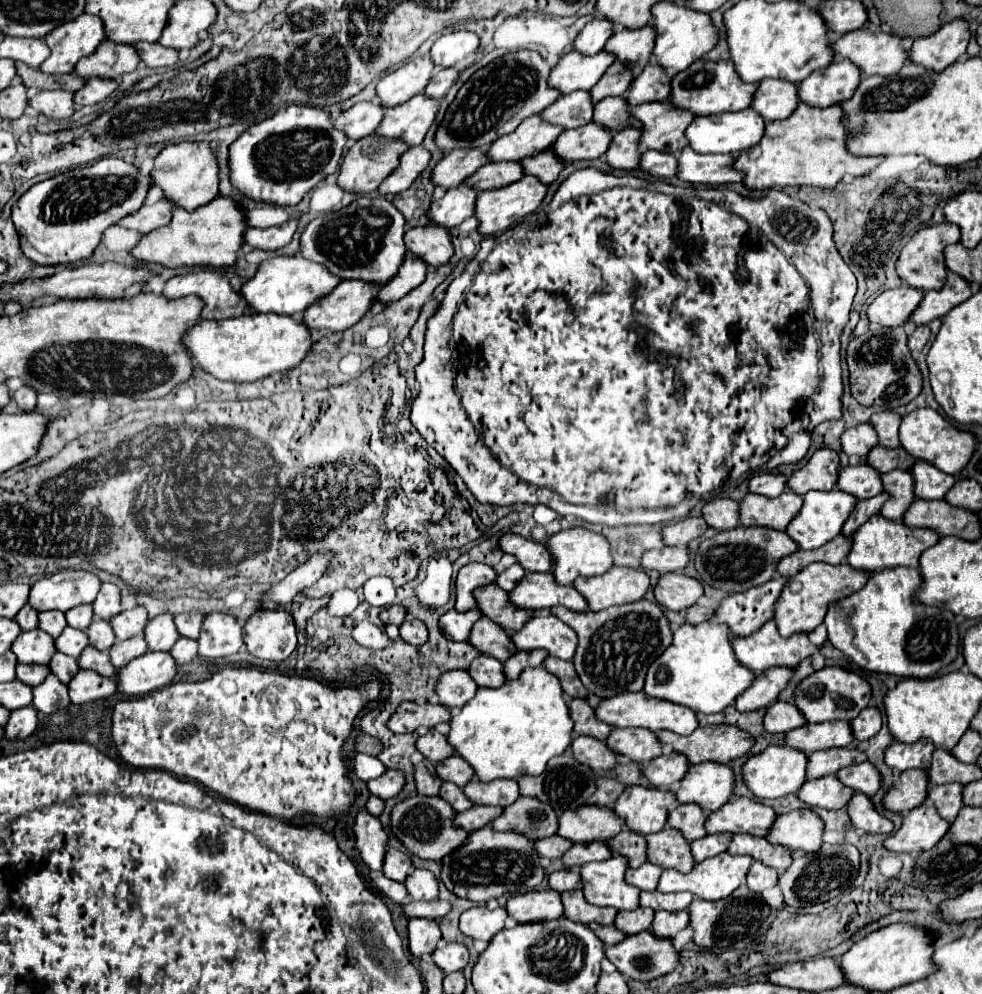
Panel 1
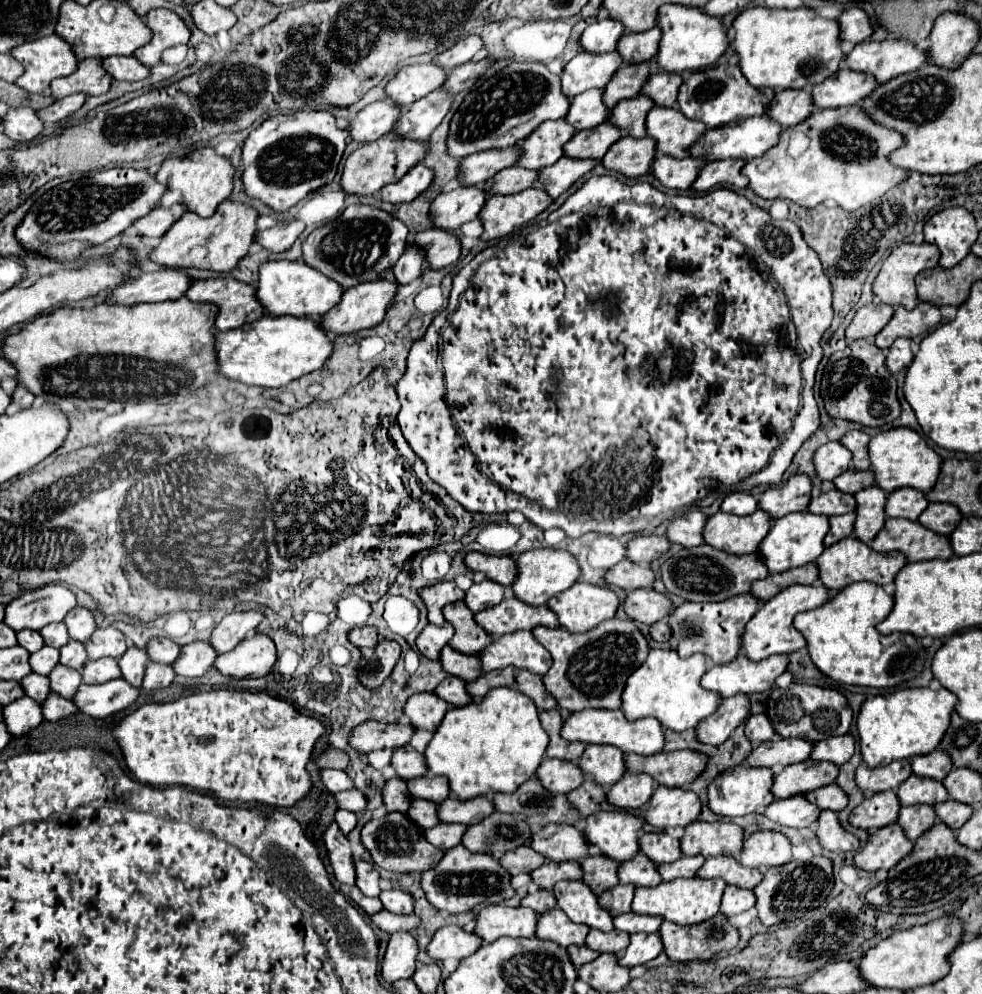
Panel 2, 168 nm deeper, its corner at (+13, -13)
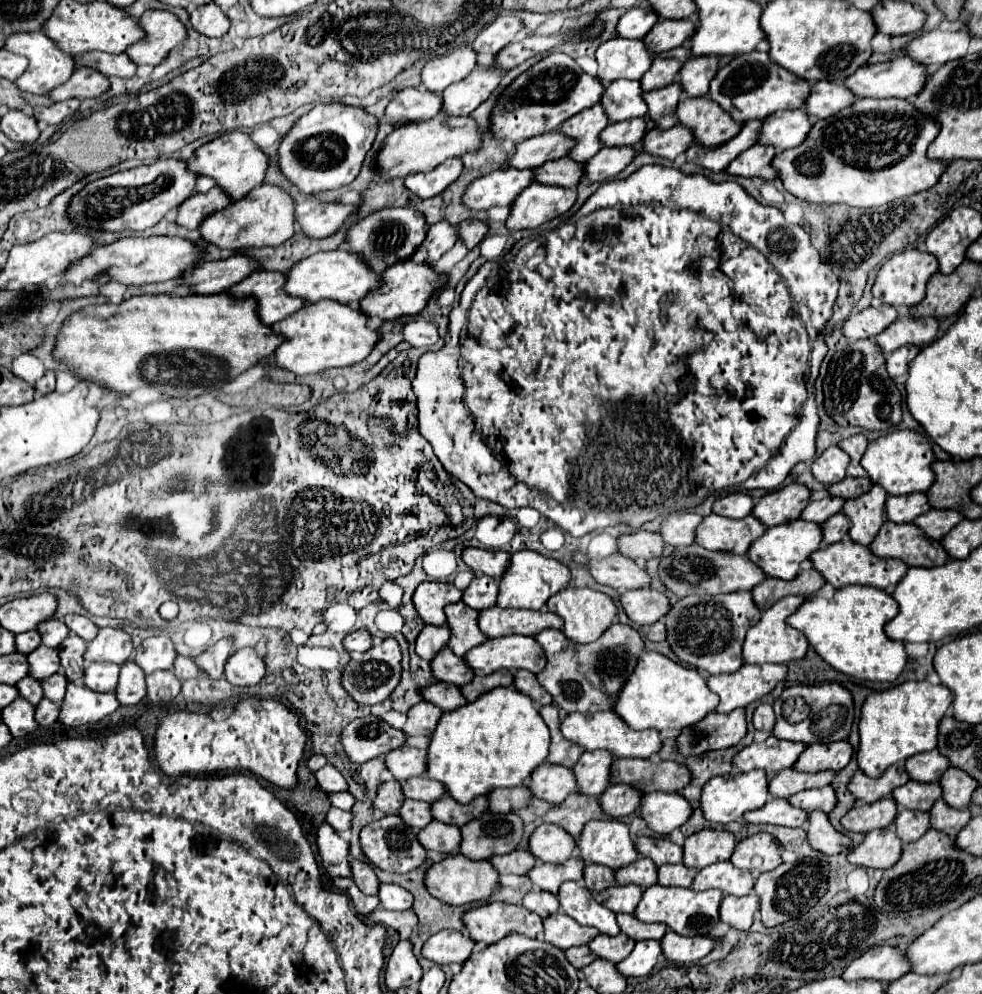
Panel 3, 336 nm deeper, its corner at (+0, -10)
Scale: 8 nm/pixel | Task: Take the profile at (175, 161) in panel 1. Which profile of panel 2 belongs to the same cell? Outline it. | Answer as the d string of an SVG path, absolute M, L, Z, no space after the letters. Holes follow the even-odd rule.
M200 148L184 158L166 158L156 174L156 180L168 186L168 190L180 190L182 204L186 206L186 210L206 218L206 216L212 216L216 206L230 196L232 174L234 174L234 168L226 158L218 156L212 148Z

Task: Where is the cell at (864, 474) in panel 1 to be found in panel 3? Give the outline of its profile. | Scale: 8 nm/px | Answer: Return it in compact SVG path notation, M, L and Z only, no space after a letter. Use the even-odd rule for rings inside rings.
M825 497L825 499L821 499L821 501L813 501L813 503L809 503L809 505L803 509L803 513L801 513L799 519L811 521L811 523L823 523L823 521L827 521L831 515L839 513L841 507L843 507L843 503L845 503L845 499L839 499L839 497Z

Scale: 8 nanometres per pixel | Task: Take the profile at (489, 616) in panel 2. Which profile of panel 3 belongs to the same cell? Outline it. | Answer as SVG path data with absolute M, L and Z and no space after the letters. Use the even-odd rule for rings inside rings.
M489 607L479 613L481 631L495 639L505 635L537 635L543 629L561 629L563 619L551 611L503 611Z

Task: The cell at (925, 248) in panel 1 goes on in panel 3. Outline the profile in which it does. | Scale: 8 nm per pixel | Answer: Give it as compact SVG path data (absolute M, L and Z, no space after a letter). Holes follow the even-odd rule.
M905 249L901 253L895 253L879 271L875 277L875 283L871 287L873 297L877 297L881 303L893 305L893 307L911 307L923 301L925 295L925 283L927 279L937 273L935 257L927 255L925 251L919 249Z

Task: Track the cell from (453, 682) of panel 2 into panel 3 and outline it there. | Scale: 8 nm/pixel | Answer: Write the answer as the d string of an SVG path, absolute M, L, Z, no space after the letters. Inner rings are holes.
M433 683L423 691L423 699L427 703L433 703L435 707L443 709L443 711L453 711L457 707L461 707L463 695L459 691L459 687L451 687L447 683Z

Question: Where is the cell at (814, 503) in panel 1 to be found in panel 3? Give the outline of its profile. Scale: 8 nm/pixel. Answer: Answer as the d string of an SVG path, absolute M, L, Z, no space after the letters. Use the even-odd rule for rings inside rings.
M801 519L791 521L791 523L783 523L779 527L771 527L765 529L765 533L753 541L753 545L749 547L749 559L761 567L761 571L765 573L765 577L775 577L775 579L783 579L783 581L791 581L795 579L795 575L799 573L799 565L821 547L821 531L817 523L803 523Z

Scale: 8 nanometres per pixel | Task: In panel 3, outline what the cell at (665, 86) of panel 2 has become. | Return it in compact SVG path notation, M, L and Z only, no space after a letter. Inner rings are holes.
M693 57L689 59L681 73L679 83L687 97L703 97L709 93L709 83L719 71L719 59L713 57Z

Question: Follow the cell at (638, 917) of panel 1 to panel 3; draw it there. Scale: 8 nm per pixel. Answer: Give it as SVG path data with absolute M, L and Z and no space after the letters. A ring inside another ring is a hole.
M597 935L597 939L593 939L589 943L589 949L591 953L595 953L599 959L605 959L605 961L611 961L611 963L619 963L623 961L635 947L635 941L627 939L625 935L615 935L615 937L609 937L609 935Z

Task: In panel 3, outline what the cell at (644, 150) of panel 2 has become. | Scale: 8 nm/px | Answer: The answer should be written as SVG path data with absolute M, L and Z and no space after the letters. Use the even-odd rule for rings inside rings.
M675 125L671 129L655 127L645 135L641 149L673 161L677 155L681 155L689 149L693 139L695 139L693 131L687 129L685 125Z

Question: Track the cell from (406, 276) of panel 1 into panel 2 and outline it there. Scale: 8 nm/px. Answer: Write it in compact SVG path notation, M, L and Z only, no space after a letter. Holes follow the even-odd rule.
M416 246L406 248L406 252L400 256L396 266L392 268L394 278L400 286L408 286L416 278L422 276L422 264L424 264L424 252Z

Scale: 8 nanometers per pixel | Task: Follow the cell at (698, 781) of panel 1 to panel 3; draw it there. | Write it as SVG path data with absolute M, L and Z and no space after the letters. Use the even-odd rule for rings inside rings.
M647 793L641 799L639 815L651 831L669 835L689 819L691 805L679 793Z

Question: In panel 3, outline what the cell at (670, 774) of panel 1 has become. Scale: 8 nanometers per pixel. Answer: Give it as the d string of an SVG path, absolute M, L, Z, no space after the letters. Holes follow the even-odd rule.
M607 787L599 795L599 805L609 817L619 819L635 813L635 807L639 807L639 799L641 795L635 795L631 787Z

